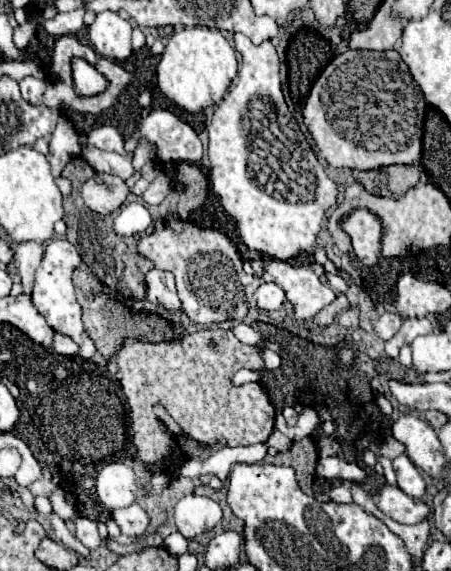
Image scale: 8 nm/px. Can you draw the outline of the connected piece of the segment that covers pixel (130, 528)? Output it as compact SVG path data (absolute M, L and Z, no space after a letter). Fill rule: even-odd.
M131 504L131 506L123 508L123 510L113 510L111 518L117 522L121 532L125 536L129 536L129 538L143 536L145 530L147 530L147 524L149 524L147 512L137 504Z

